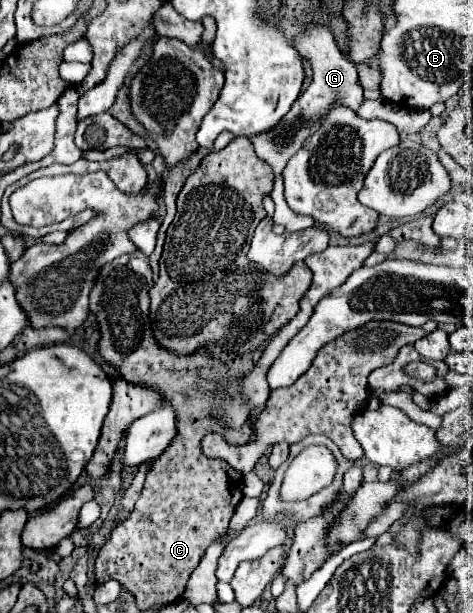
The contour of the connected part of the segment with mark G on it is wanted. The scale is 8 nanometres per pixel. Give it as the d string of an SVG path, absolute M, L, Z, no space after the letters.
M318 24L318 26L308 26L306 32L300 32L296 36L296 48L300 52L300 56L304 60L310 62L312 70L314 70L314 80L312 84L304 90L304 94L300 94L300 98L294 102L294 106L290 108L290 112L282 118L282 122L274 128L274 130L268 130L264 134L258 134L252 140L254 148L256 148L256 154L264 160L264 162L270 162L272 170L274 170L274 190L272 190L272 200L276 204L276 212L274 212L274 222L276 224L284 224L286 226L286 232L298 232L298 230L304 230L304 228L310 228L314 226L314 218L310 216L300 216L300 214L294 214L286 200L284 200L284 182L282 182L282 170L284 166L288 164L288 160L302 148L304 140L308 136L312 136L316 132L316 128L320 126L320 120L324 118L324 114L330 110L332 102L340 102L352 110L358 110L358 106L364 102L364 96L362 96L362 88L358 86L358 72L356 72L356 64L350 64L338 50L336 42L334 42L334 36L332 32L328 30L328 26L324 24Z

